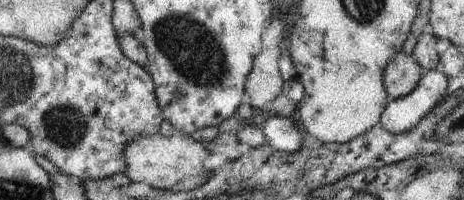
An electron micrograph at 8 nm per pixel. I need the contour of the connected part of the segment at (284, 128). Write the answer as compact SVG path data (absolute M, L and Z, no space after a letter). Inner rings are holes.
M272 114L257 126L266 136L266 141L272 149L288 153L302 149L304 135L298 131L299 125L294 118Z

